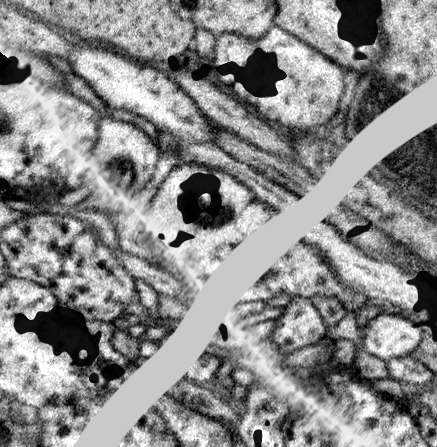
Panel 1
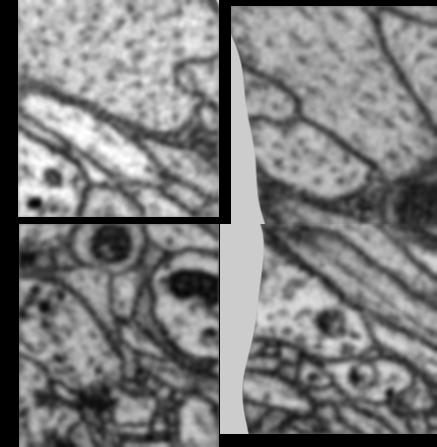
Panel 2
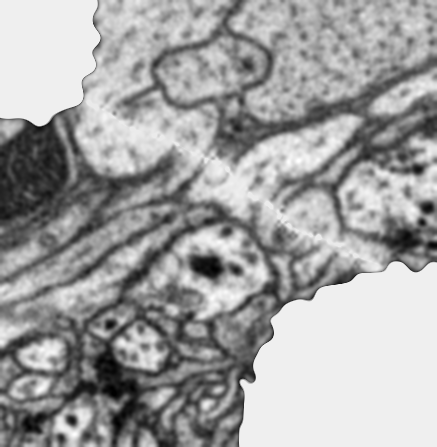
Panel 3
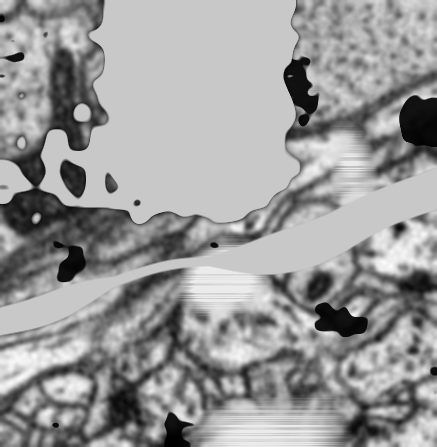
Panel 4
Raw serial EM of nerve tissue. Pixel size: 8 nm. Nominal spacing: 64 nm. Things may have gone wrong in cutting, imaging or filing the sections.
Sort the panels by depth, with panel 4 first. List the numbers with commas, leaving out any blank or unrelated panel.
4, 3, 1, 2

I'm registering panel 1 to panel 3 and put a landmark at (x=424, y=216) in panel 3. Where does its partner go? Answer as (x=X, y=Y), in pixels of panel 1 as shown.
(x=28, y=170)

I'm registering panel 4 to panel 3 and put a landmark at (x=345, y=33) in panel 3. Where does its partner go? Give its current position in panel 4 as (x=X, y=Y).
(x=356, y=39)

